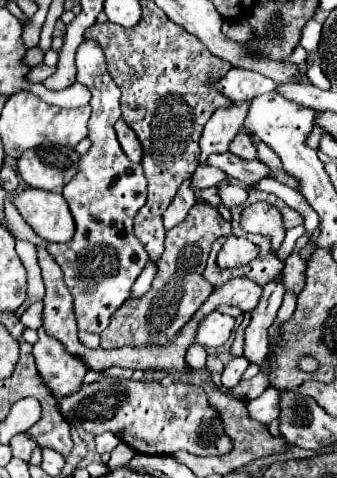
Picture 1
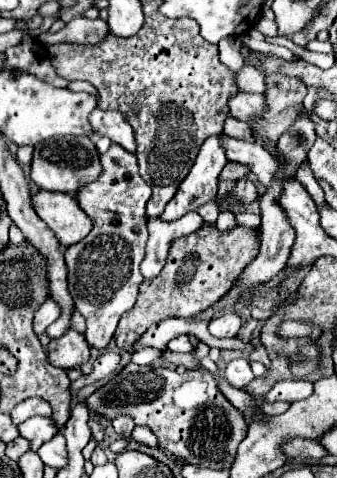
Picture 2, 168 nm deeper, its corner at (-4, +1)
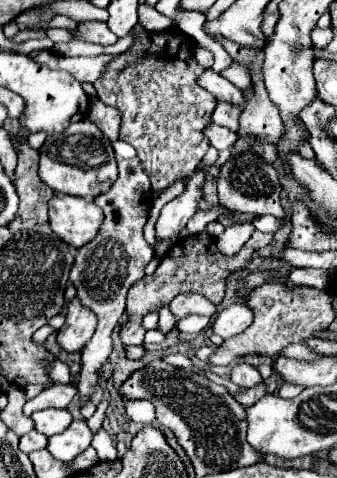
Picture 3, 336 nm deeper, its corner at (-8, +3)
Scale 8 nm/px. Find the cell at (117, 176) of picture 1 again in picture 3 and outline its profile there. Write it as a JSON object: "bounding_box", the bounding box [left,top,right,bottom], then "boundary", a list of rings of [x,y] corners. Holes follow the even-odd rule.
{"bounding_box":[70,160,154,408],"boundary":[[[118,160],[116,182],[108,192],[94,198],[94,204],[104,212],[102,228],[92,242],[78,248],[74,266],[70,270],[70,284],[76,288],[76,298],[82,302],[82,306],[90,308],[98,316],[98,328],[82,350],[82,372],[78,380],[80,408],[90,402],[100,384],[102,368],[108,364],[108,356],[112,352],[112,330],[118,326],[126,310],[126,294],[138,280],[144,278],[144,268],[154,258],[154,252],[144,238],[144,224],[148,222],[152,208],[152,200],[146,200],[148,196],[150,180],[140,166],[140,160]]]}

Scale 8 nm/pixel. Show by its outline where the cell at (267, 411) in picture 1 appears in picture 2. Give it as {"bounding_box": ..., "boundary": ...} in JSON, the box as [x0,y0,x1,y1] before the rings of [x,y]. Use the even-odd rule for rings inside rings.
{"bounding_box":[266,380,314,402],"boundary":[[[278,380],[272,390],[266,394],[268,402],[276,402],[276,400],[302,400],[308,398],[314,390],[314,384],[308,380]]]}

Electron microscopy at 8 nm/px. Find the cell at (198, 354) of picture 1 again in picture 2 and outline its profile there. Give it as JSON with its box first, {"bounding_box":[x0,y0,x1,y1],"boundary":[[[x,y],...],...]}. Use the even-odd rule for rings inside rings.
{"bounding_box":[168,336,194,354],"boundary":[[[178,336],[176,340],[168,343],[168,348],[174,350],[174,352],[182,352],[182,354],[190,354],[194,350],[194,346],[188,340],[188,336]]]}

